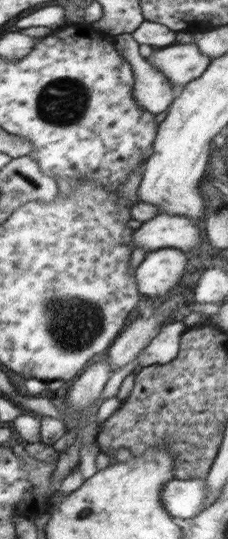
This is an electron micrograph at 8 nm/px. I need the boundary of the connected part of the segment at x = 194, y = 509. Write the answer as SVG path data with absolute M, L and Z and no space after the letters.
M173 478L163 486L161 499L173 518L189 519L201 513L212 497L206 495L205 479Z

